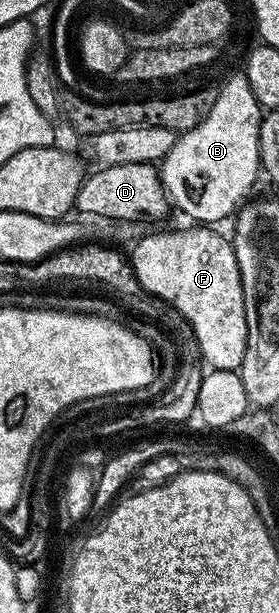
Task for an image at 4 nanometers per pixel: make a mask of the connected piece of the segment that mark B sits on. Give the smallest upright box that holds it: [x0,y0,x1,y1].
[159,74,263,226]

